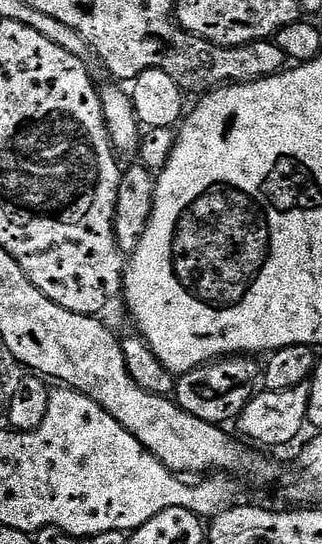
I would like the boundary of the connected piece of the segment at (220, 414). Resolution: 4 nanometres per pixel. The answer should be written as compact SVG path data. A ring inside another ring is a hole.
M235 355L229 359L211 361L209 365L197 365L177 378L172 394L180 408L188 411L188 415L196 415L196 419L204 419L213 425L225 426L226 421L233 422L244 411L244 407L253 399L260 385L260 365L253 356Z

